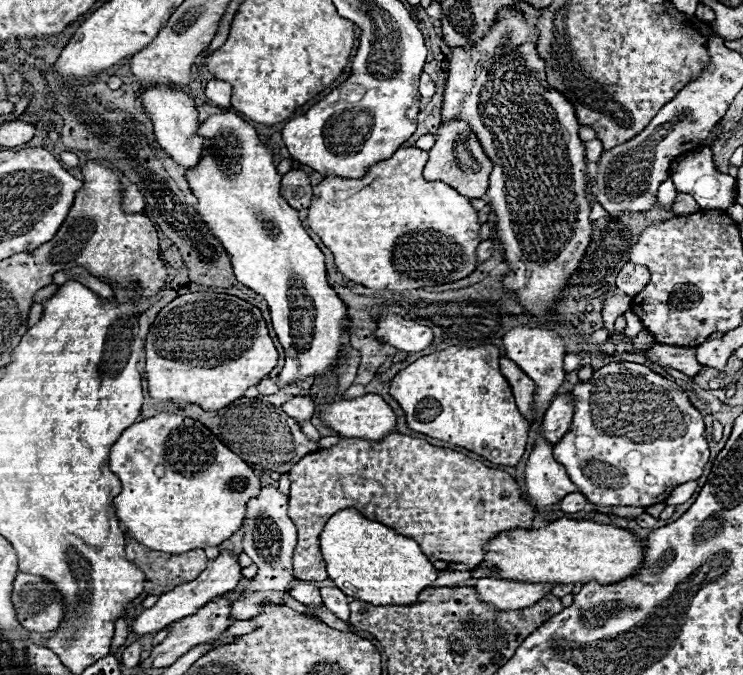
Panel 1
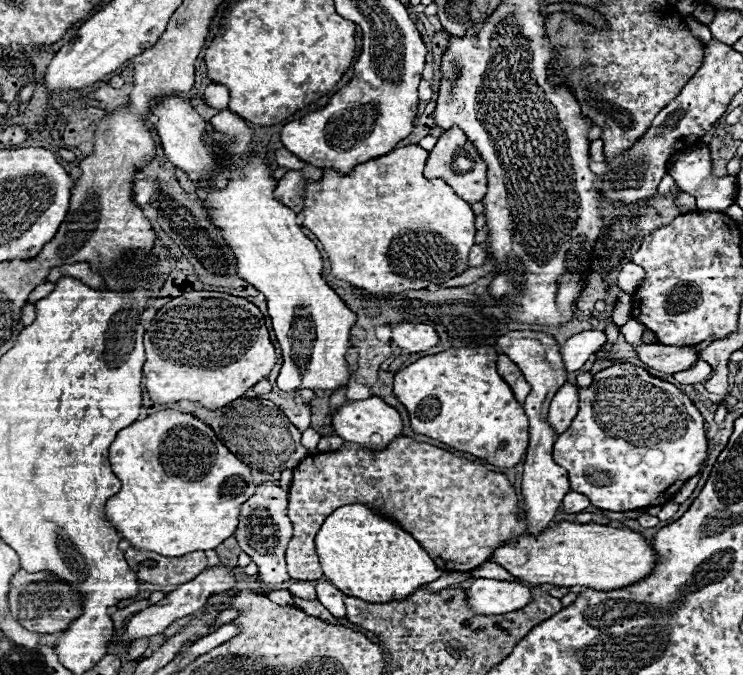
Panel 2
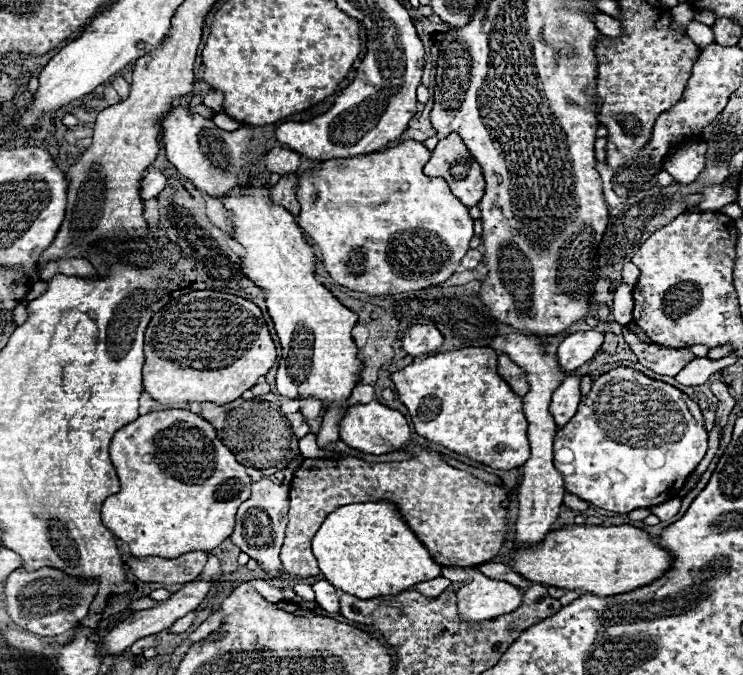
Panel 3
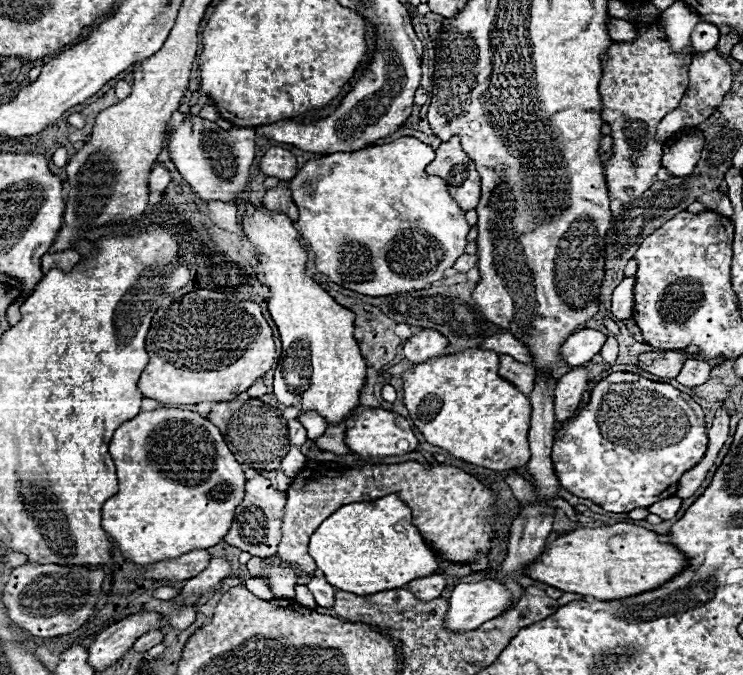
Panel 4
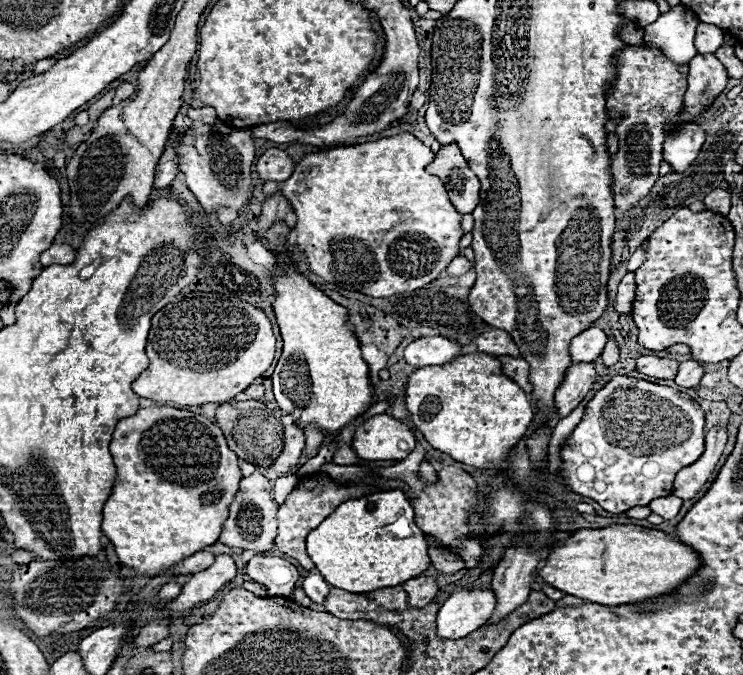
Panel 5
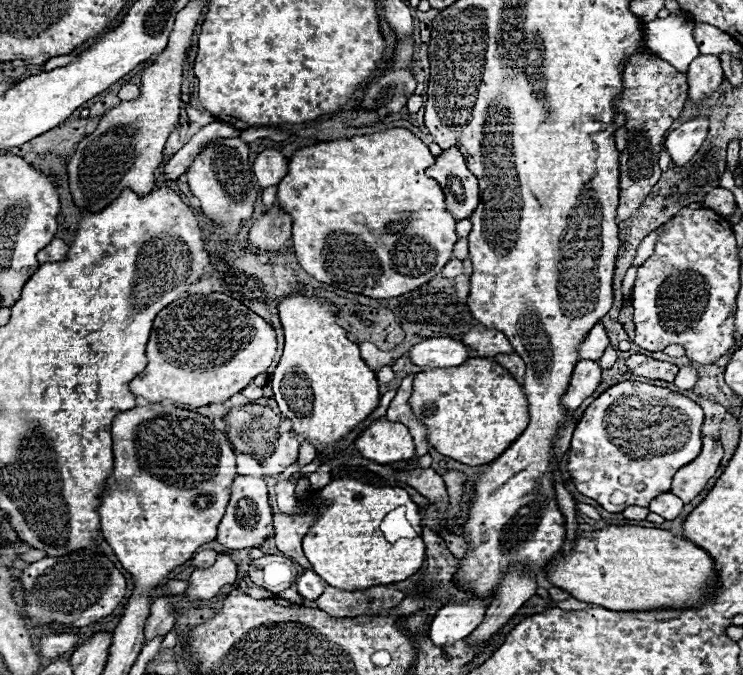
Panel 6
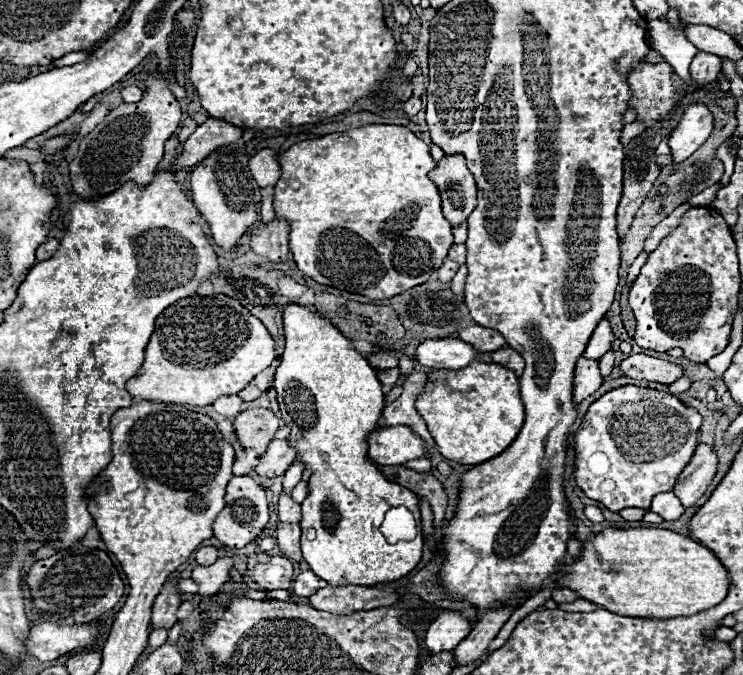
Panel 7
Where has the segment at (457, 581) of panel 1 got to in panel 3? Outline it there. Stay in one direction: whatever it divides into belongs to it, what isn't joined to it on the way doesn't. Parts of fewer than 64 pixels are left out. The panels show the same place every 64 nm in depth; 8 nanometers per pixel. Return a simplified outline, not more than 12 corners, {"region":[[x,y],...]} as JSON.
{"region":[[444,576],[412,586],[424,596],[438,596],[450,586]]}

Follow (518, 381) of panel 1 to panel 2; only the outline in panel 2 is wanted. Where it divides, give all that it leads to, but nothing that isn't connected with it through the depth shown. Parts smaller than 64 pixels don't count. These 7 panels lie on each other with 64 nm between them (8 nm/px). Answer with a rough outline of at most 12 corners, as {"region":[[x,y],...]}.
{"region":[[498,356],[498,374],[510,384],[518,402],[530,392],[518,366]]}

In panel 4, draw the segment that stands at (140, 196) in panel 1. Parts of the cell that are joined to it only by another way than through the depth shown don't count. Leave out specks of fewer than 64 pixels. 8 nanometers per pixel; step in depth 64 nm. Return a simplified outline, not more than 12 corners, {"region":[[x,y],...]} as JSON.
{"region":[[154,166],[150,192],[164,192],[172,174],[164,166]]}

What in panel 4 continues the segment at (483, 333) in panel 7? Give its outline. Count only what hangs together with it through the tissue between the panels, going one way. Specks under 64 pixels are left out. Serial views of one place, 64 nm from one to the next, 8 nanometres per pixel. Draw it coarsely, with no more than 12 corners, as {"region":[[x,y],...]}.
{"region":[[496,332],[478,348],[532,364],[530,352],[510,332]]}

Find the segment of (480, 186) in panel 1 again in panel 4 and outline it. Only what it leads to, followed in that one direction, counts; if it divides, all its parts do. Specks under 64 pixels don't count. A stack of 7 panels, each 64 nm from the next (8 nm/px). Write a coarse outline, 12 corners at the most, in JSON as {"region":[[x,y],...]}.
{"region":[[458,138],[440,144],[426,172],[444,178],[462,210],[476,208],[480,176]]}

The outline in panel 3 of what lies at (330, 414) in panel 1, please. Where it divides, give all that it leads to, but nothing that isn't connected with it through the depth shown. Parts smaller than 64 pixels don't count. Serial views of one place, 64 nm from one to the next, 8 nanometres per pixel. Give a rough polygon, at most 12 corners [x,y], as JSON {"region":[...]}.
{"region":[[350,406],[340,438],[364,454],[398,452],[412,442],[398,410]]}

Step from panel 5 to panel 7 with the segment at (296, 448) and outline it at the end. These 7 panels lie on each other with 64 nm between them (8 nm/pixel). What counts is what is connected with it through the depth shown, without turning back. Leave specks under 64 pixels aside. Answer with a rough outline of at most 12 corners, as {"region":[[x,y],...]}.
{"region":[[272,440],[260,476],[280,476],[294,462],[294,448],[286,440]]}

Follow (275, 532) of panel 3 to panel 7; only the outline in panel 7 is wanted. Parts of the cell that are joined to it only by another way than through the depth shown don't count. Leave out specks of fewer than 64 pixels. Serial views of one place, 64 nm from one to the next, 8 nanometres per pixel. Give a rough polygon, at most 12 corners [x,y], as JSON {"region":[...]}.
{"region":[[232,476],[214,536],[230,548],[250,544],[268,524],[266,492]]}

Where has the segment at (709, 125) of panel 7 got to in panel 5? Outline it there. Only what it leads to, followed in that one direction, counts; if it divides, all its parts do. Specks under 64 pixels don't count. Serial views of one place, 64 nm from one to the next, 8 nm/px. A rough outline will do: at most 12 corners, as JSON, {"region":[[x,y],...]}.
{"region":[[682,124],[664,142],[664,160],[686,170],[704,144],[700,124]]}

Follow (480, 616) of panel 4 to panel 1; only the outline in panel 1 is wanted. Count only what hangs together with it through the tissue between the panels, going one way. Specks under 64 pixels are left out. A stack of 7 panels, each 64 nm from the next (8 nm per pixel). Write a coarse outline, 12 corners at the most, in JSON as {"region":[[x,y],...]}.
{"region":[[478,578],[482,604],[500,612],[528,608],[550,584]]}

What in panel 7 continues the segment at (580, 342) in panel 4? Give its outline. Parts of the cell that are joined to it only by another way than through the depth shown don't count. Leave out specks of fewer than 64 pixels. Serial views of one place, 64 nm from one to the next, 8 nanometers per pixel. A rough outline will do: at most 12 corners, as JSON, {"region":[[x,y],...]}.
{"region":[[602,320],[584,356],[598,360],[614,342],[612,326]]}

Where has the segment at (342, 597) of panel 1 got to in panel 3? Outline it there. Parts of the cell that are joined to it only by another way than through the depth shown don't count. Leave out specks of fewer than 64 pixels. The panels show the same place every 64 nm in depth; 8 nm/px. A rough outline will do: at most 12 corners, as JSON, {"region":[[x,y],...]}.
{"region":[[328,580],[312,584],[316,602],[338,614],[338,590]]}

